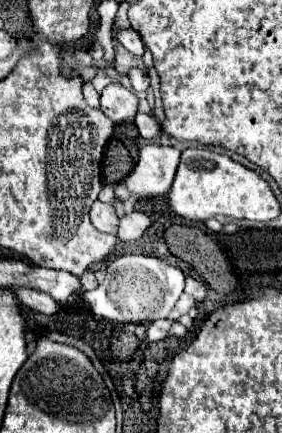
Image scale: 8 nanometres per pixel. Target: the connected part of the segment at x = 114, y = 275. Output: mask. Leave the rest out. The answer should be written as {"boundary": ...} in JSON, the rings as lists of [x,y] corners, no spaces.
{"boundary":[[[124,255],[112,261],[106,269],[106,279],[94,291],[84,293],[90,309],[116,323],[140,323],[148,325],[156,319],[168,317],[178,297],[184,291],[184,273],[178,267],[168,265],[164,259],[146,255]]]}

